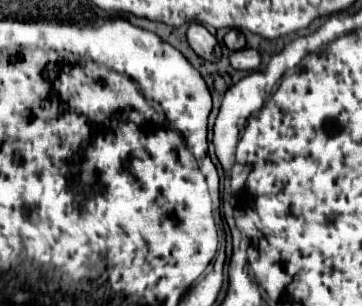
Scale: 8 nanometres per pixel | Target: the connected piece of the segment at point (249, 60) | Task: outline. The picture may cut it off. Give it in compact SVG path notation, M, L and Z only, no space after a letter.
M245 49L245 51L235 51L229 57L231 67L243 69L243 71L255 71L261 67L261 53L255 49Z

